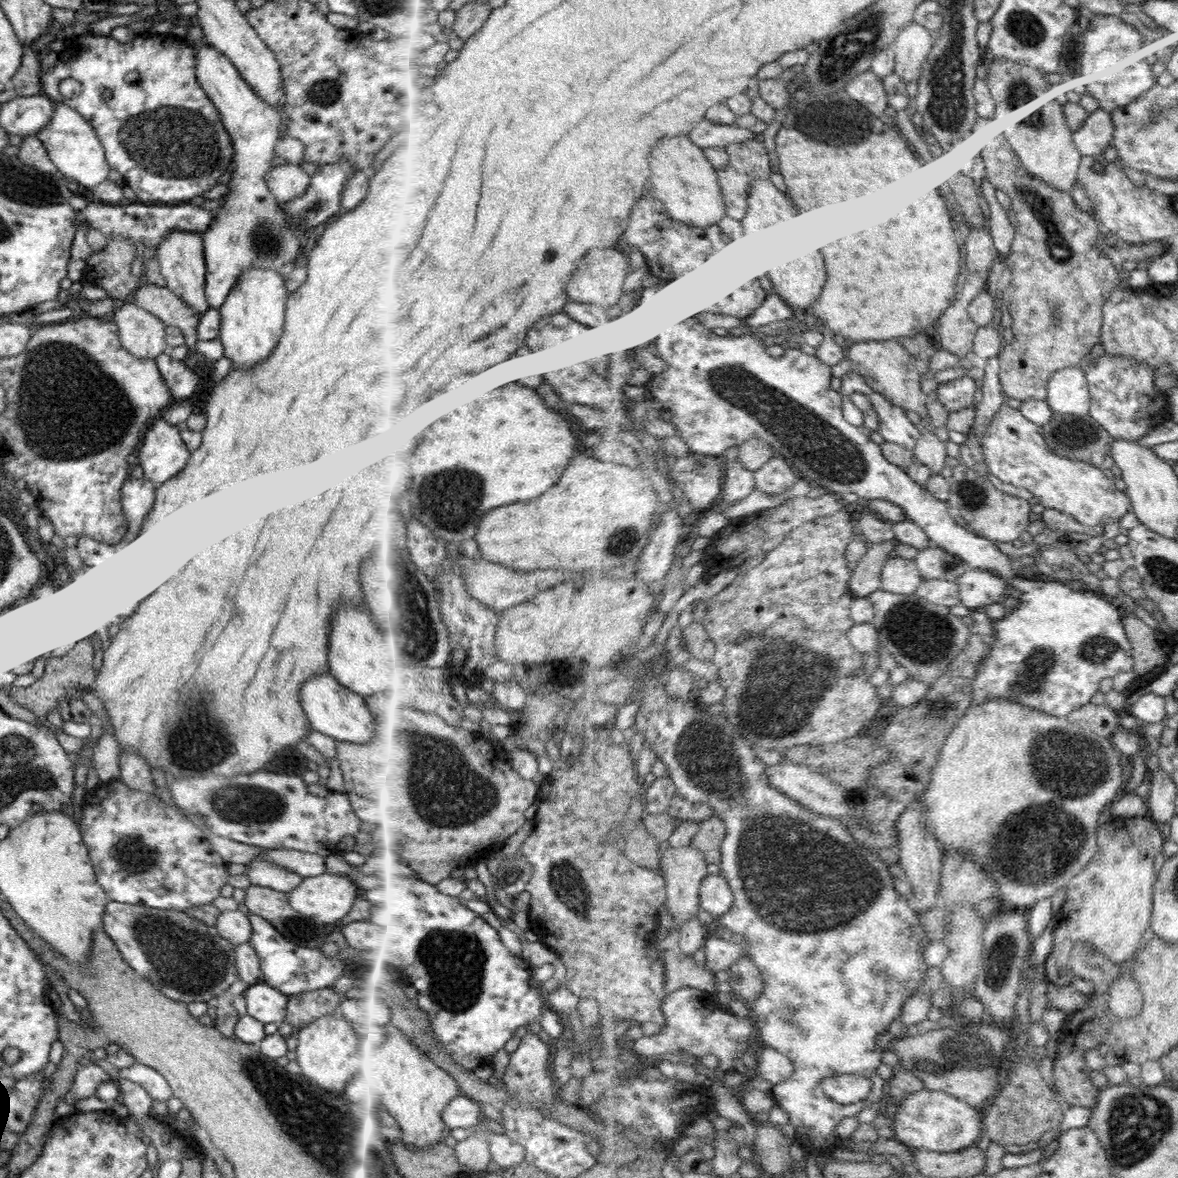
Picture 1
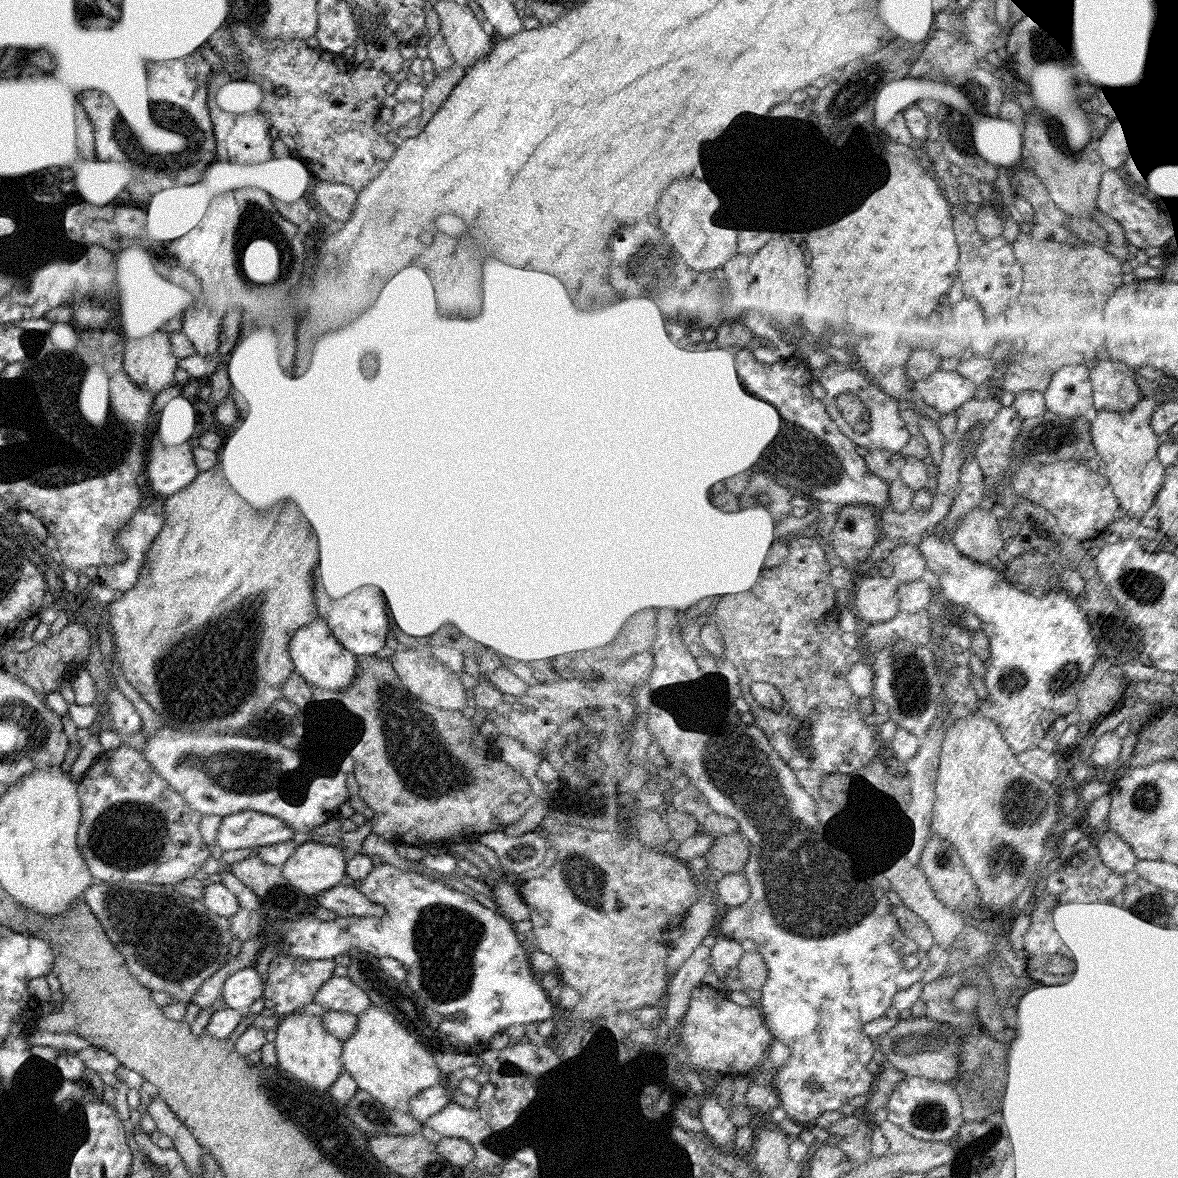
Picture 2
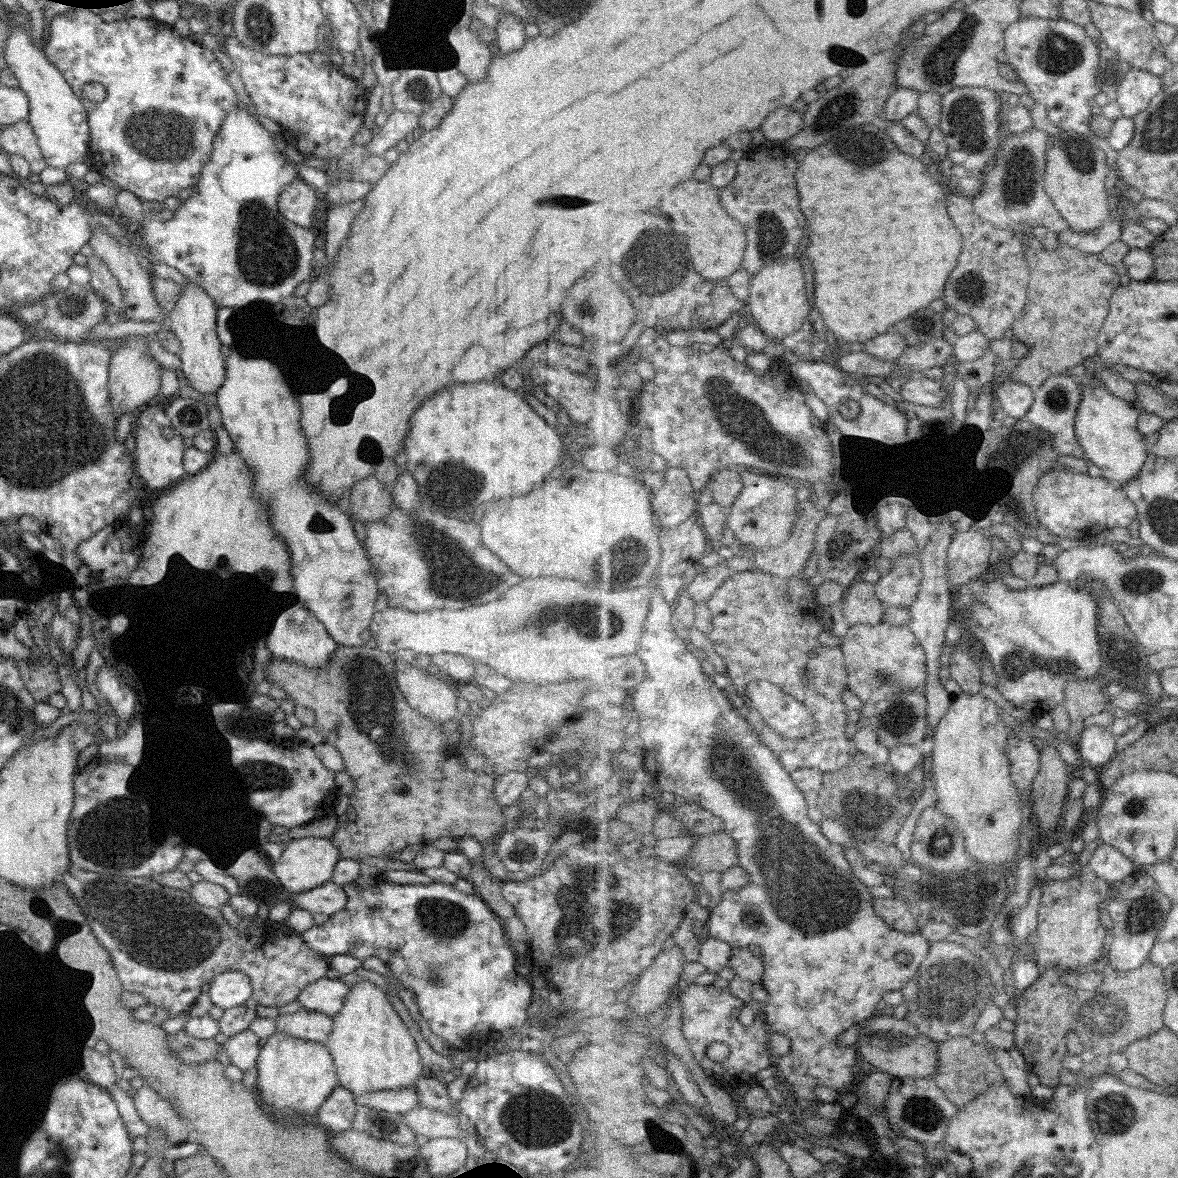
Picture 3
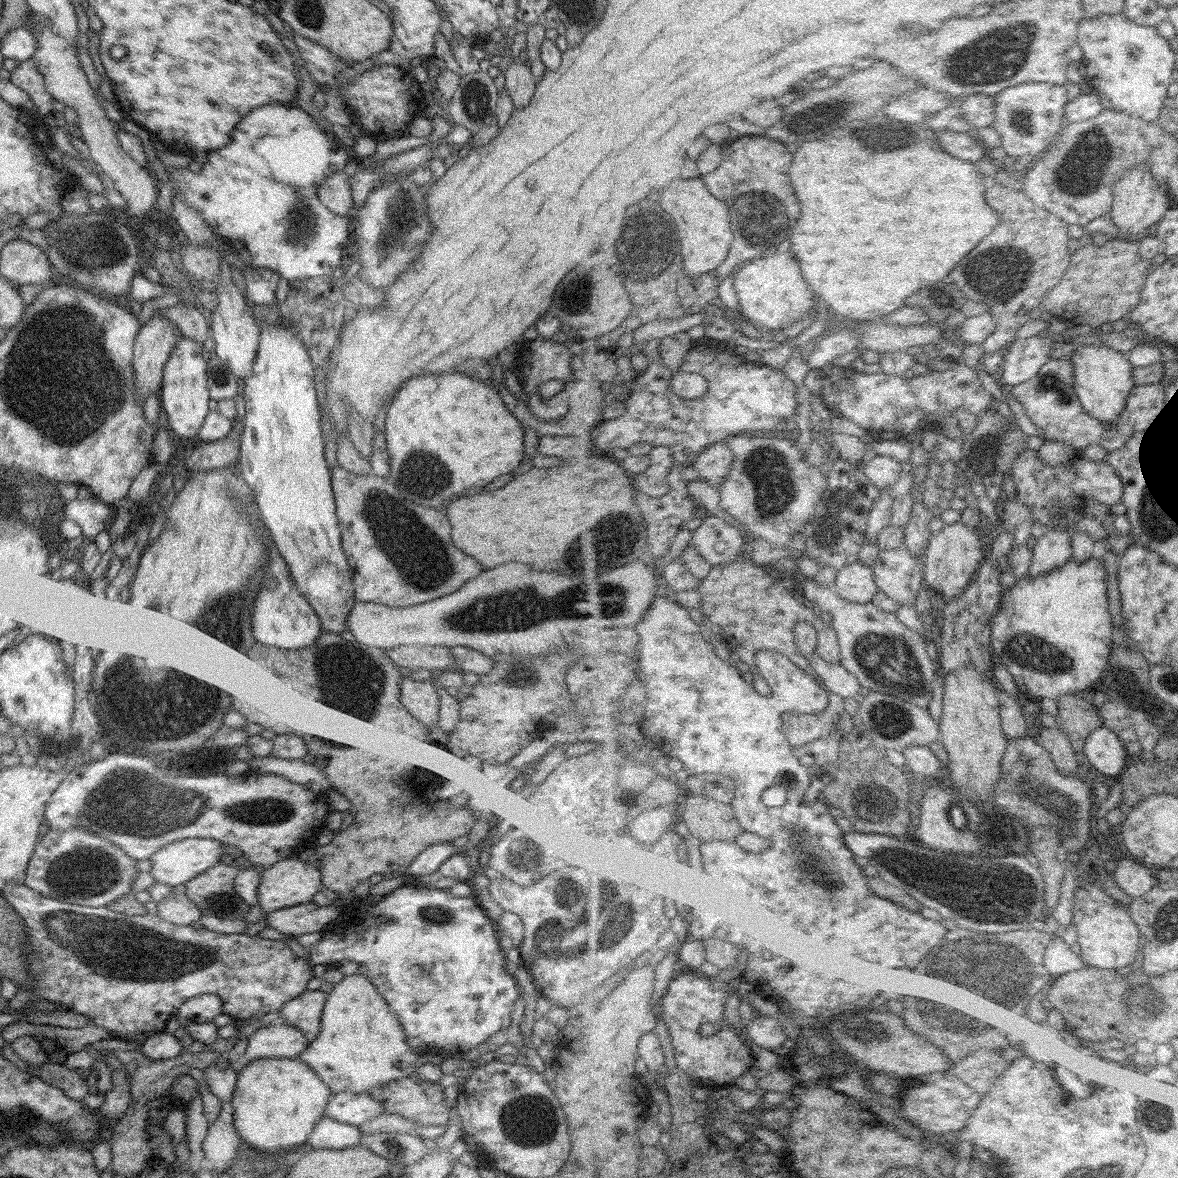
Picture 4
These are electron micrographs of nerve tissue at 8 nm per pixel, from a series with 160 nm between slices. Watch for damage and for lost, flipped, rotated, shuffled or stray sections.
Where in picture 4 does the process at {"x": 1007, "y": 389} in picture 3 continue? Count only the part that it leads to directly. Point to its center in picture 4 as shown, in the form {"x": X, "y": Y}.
{"x": 1026, "y": 356}

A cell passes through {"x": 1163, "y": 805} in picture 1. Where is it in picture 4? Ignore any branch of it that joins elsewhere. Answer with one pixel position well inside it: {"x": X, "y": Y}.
{"x": 1135, "y": 877}

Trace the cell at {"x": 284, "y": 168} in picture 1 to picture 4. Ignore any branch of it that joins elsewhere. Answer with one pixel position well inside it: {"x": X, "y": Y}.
{"x": 333, "y": 193}

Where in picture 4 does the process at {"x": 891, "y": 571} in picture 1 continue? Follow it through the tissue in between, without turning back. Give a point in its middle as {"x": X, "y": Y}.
{"x": 860, "y": 584}

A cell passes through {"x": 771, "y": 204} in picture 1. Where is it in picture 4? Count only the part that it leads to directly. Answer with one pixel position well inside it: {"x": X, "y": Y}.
{"x": 774, "y": 297}

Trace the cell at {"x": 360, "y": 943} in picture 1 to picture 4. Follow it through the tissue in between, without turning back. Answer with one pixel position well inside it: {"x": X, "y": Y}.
{"x": 304, "y": 918}

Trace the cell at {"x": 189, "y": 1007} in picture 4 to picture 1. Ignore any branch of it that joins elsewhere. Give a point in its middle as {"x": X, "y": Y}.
{"x": 265, "y": 1004}

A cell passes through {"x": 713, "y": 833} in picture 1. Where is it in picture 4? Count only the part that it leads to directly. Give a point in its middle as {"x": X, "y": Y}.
{"x": 709, "y": 820}

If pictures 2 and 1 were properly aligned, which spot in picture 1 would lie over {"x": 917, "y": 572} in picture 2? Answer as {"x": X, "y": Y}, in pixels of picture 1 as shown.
{"x": 933, "y": 556}

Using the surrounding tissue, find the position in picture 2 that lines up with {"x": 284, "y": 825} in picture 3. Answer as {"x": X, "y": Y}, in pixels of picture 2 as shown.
{"x": 291, "y": 825}

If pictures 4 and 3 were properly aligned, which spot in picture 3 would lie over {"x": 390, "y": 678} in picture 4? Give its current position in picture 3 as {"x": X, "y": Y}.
{"x": 396, "y": 681}

